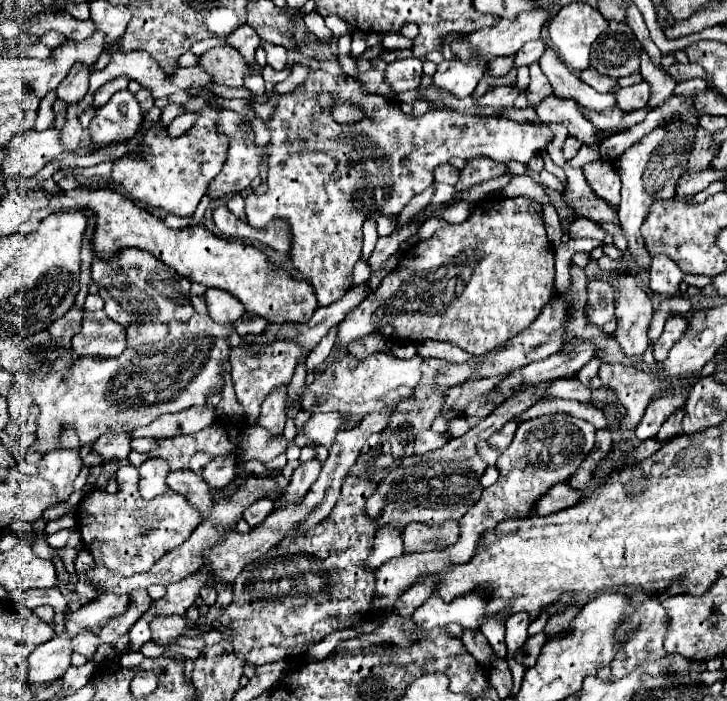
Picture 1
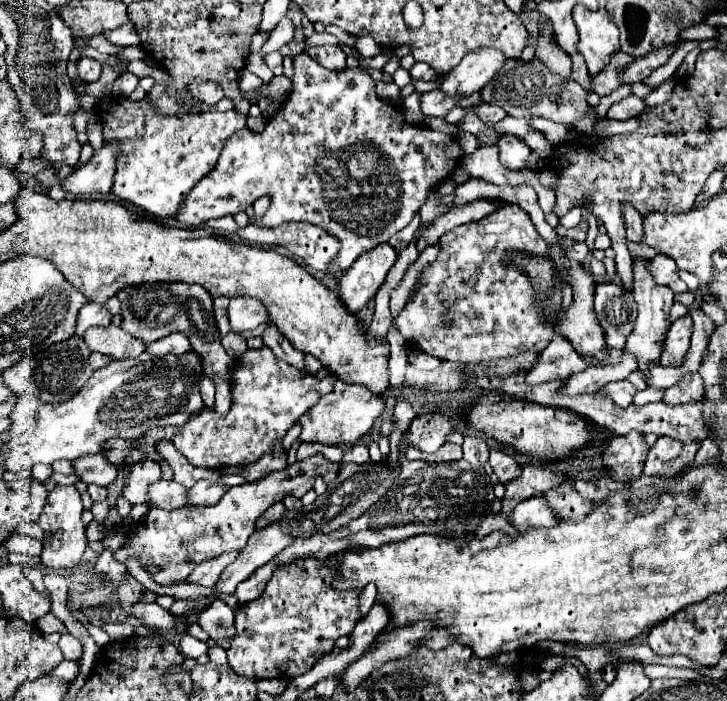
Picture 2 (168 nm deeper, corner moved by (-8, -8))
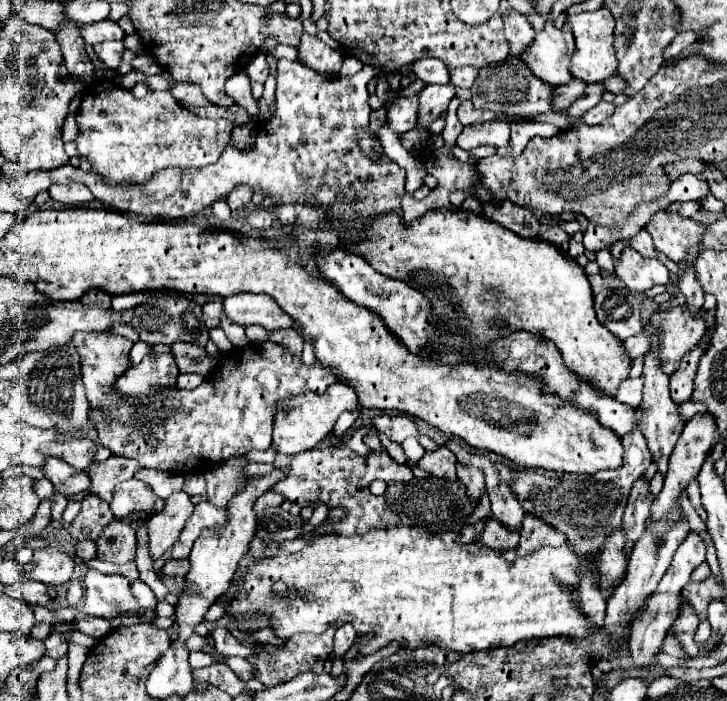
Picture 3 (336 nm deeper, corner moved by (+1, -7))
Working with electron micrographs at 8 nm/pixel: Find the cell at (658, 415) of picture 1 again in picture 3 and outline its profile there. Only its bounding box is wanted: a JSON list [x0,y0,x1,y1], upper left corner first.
[670,336,706,404]

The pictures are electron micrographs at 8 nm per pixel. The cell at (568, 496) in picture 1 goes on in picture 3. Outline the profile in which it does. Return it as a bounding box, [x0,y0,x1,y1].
[476,518,520,550]

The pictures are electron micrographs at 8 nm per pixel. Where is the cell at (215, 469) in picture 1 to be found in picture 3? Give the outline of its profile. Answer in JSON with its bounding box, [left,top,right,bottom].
[148,492,194,560]

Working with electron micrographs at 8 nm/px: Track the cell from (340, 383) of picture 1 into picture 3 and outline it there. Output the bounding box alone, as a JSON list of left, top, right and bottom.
[272,382,360,454]

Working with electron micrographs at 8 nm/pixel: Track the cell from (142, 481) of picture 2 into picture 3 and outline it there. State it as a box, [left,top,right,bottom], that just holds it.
[86,456,142,502]

